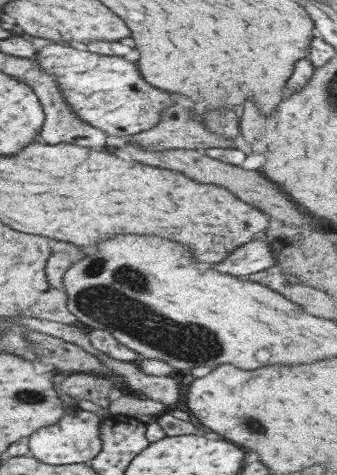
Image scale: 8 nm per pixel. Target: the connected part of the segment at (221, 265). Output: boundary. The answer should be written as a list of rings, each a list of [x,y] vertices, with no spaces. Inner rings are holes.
[[[252,238],[250,242],[235,248],[220,262],[207,264],[207,267],[239,278],[264,269],[276,269],[272,249],[263,238]]]

